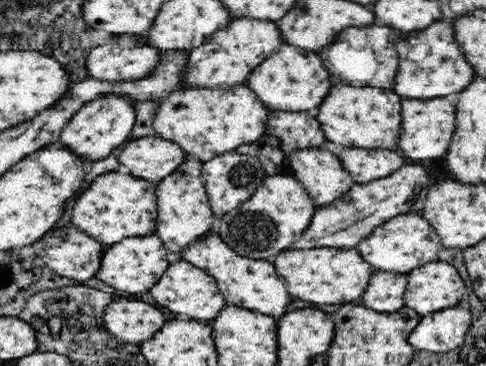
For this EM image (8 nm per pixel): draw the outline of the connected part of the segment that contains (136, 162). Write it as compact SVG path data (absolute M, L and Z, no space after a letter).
M156 136L127 141L118 156L121 166L126 166L123 170L132 176L158 182L185 161L186 156L179 144Z

